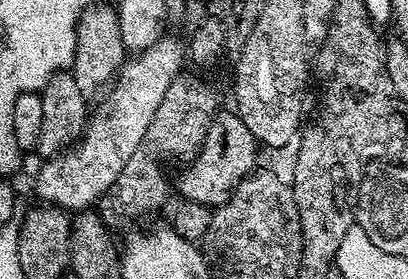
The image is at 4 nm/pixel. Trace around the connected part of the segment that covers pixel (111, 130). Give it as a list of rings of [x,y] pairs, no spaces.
[[[160,35],[153,46],[124,63],[114,81],[115,90],[107,100],[107,108],[86,121],[78,143],[39,164],[35,192],[44,205],[61,208],[67,214],[78,214],[98,205],[109,186],[117,182],[117,174],[125,170],[125,162],[129,162],[137,146],[141,146],[145,130],[149,130],[149,122],[153,122],[153,114],[157,114],[157,106],[161,106],[161,98],[165,98],[165,90],[169,90],[173,78],[180,75],[183,60],[185,64],[184,41],[167,35]]]

